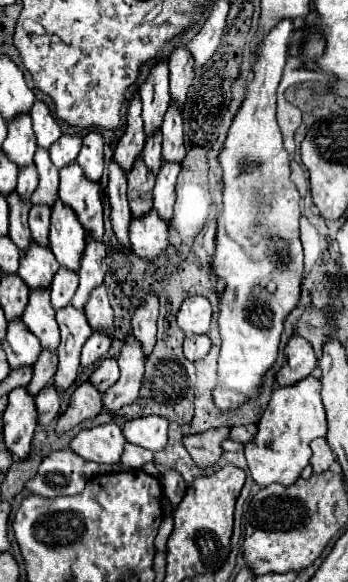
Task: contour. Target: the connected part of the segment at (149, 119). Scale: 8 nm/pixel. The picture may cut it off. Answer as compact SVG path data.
M159 62L151 68L151 74L147 82L139 90L141 102L143 102L143 122L145 122L145 134L155 134L161 124L163 116L169 108L169 68L167 62Z

